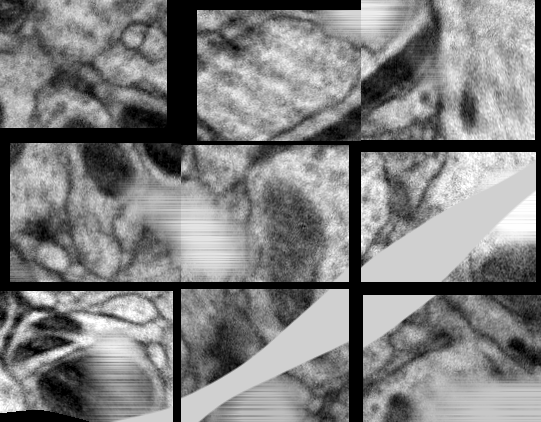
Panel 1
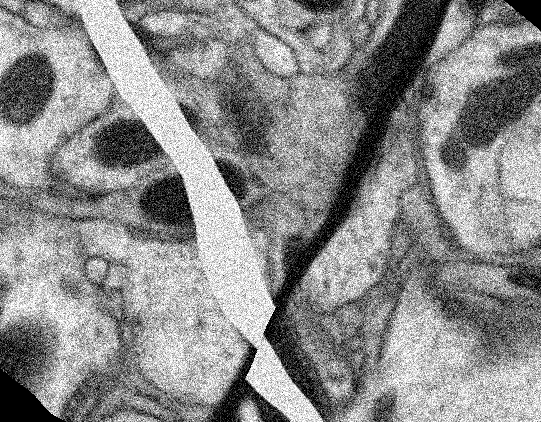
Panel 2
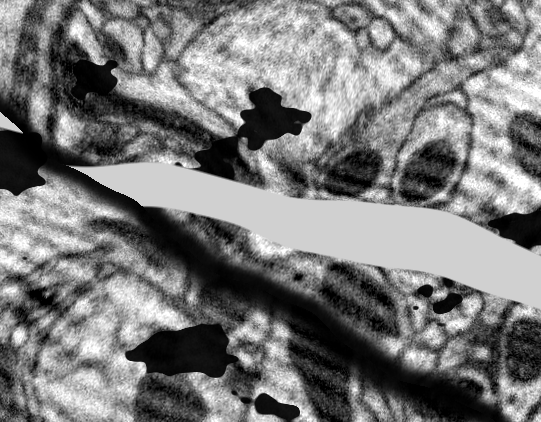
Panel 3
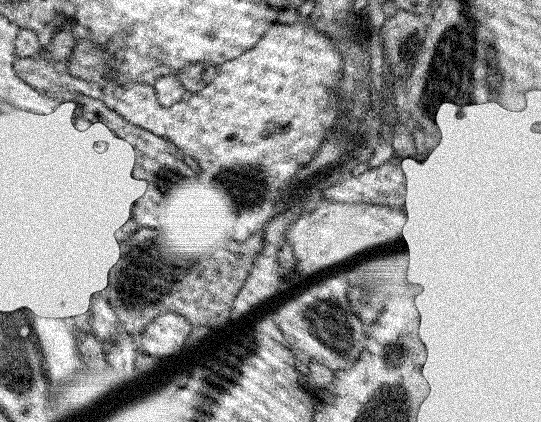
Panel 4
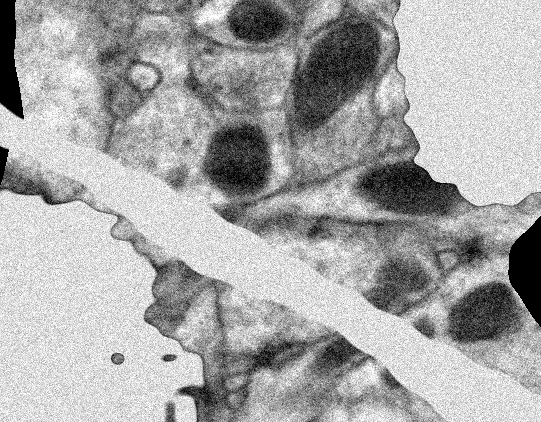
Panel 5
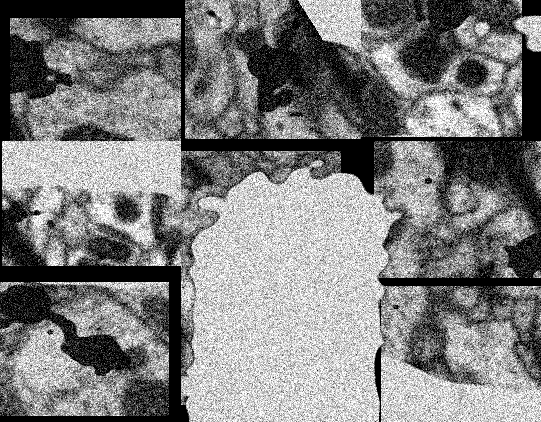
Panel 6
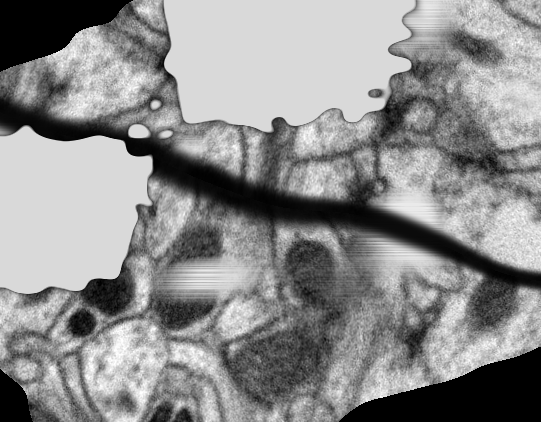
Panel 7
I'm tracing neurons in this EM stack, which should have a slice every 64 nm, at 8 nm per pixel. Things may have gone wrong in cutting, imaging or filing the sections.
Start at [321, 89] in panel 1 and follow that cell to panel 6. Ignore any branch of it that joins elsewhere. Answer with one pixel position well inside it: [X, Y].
[102, 135]

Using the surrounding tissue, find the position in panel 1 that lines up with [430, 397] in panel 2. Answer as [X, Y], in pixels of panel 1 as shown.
[502, 164]

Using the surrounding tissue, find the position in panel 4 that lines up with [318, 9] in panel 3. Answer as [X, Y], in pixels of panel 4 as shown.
[237, 65]

